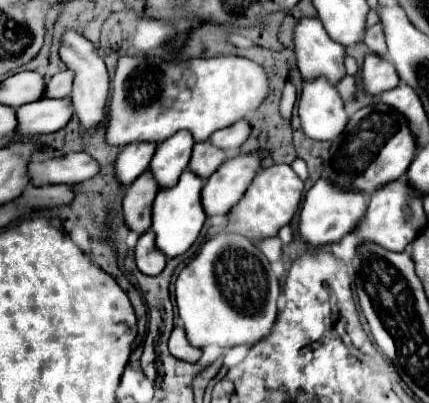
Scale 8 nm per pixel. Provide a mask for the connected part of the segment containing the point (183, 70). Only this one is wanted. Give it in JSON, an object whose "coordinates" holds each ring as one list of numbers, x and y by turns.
{"coordinates":[[120,56,116,72,112,78,112,98,108,102,108,126,106,126,106,144,126,146,132,142,164,142,178,130,188,130,194,142,204,142,216,130,232,126,242,120,250,110,268,94,266,72,252,60,240,56,216,56,216,58,190,58,176,60,164,56]]}

